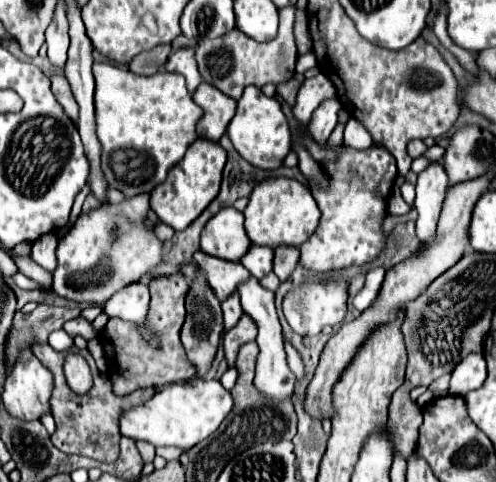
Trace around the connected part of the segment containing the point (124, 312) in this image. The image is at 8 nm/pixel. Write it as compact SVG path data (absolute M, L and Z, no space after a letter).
M143 283L127 285L125 289L117 291L103 307L103 313L107 313L107 317L119 317L123 321L135 323L137 331L141 331L147 345L159 349L159 337L145 325L147 311L149 311L149 289Z

